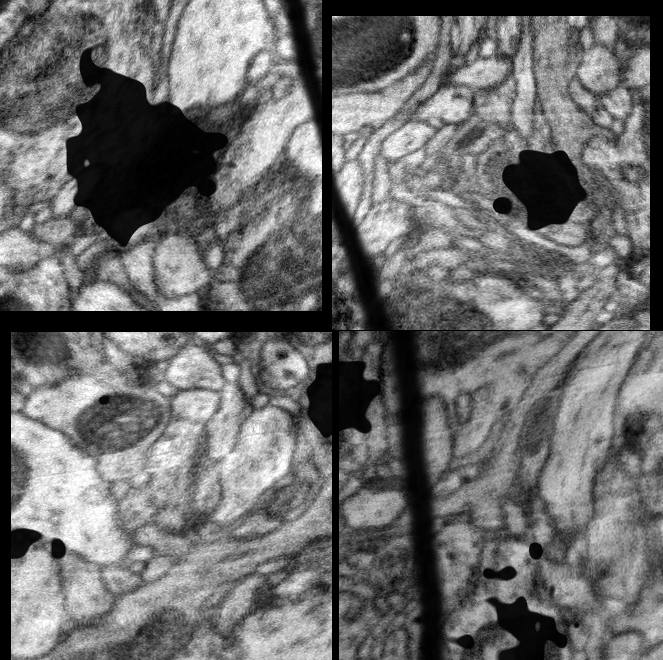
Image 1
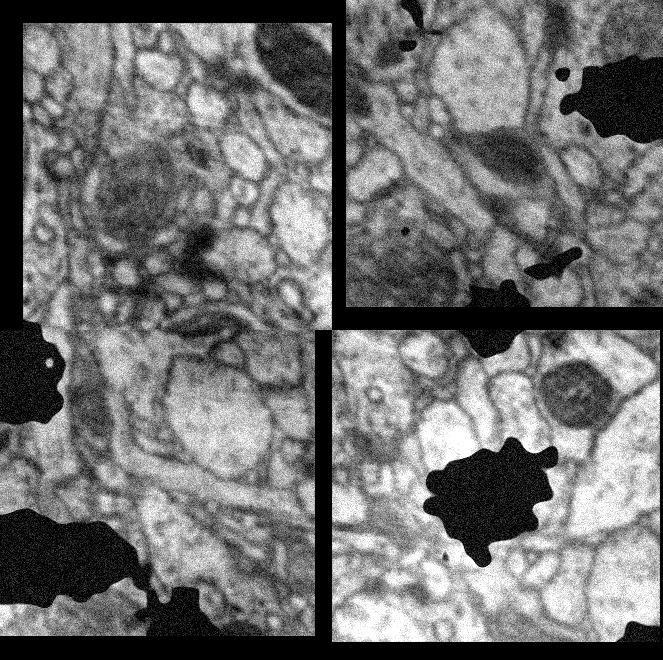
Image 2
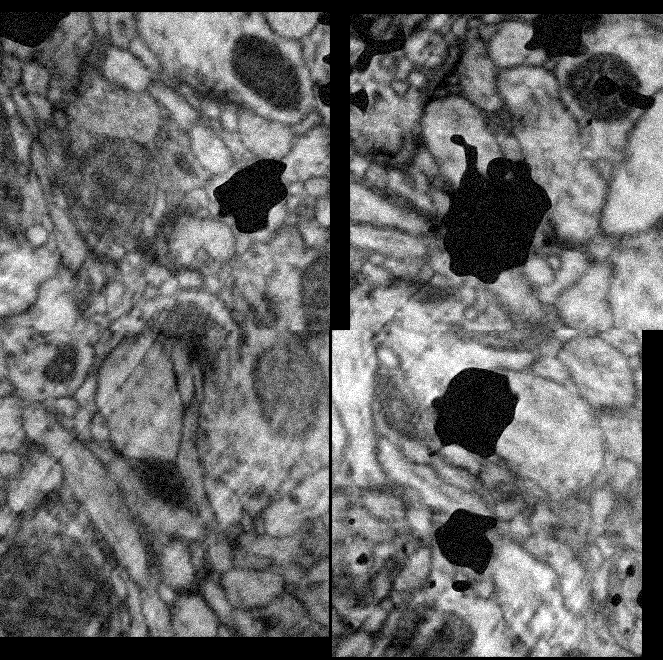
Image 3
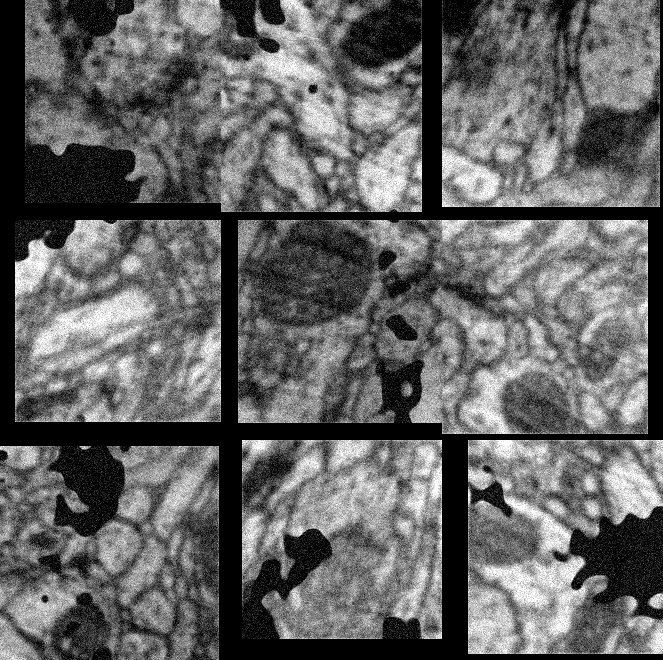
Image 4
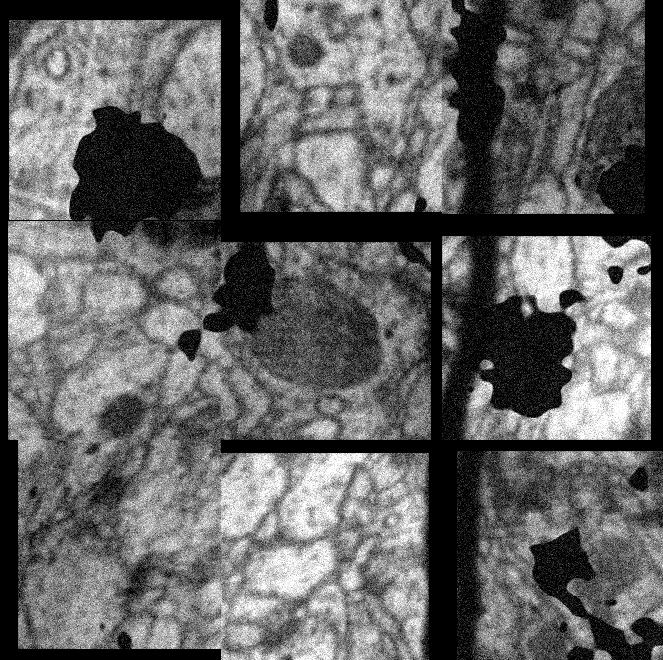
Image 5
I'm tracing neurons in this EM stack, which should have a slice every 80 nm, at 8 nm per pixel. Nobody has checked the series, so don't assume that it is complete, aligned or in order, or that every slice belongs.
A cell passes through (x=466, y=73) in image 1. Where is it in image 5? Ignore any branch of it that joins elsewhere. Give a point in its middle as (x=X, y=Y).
(x=509, y=58)

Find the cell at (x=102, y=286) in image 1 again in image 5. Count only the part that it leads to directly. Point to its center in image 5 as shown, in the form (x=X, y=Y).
(x=171, y=323)

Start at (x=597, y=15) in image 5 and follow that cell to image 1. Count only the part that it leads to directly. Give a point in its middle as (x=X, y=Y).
(x=599, y=70)

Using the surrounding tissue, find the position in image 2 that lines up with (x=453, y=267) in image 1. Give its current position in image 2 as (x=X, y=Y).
(x=179, y=294)

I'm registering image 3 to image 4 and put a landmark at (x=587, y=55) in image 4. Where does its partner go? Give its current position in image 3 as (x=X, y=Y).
(x=174, y=414)

